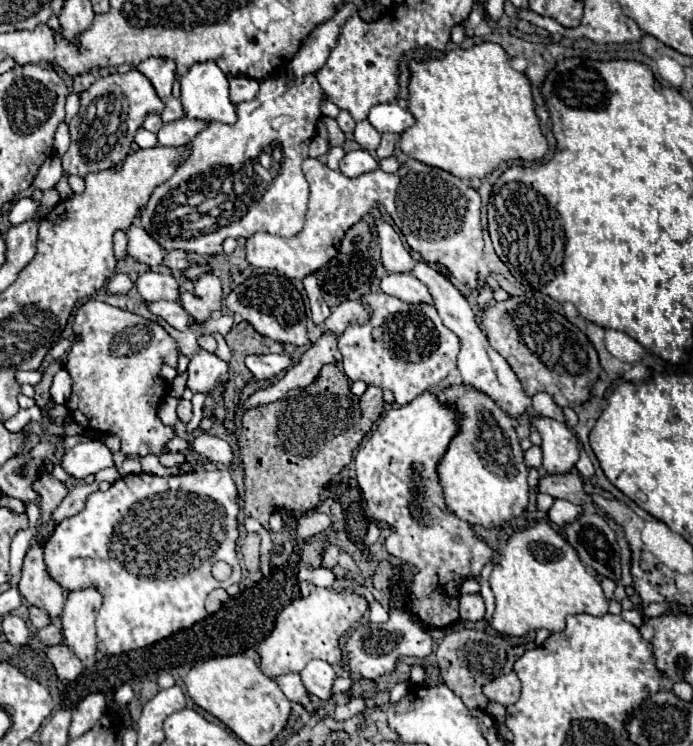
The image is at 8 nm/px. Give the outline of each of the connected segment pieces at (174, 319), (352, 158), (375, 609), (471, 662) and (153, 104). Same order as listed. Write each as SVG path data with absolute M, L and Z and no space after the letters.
M164 300L150 302L148 310L152 314L162 316L170 326L174 326L180 332L186 332L190 328L190 316L188 316L188 312L178 302L164 302Z
M368 150L348 152L340 162L340 172L348 178L360 176L364 172L372 172L378 168L378 158L374 158Z
M377 601L370 608L370 621L373 623L383 623L385 617L385 621L389 618L388 610L384 609L381 604Z
M452 630L440 642L436 650L436 660L440 664L440 676L444 684L452 692L456 692L456 696L460 696L470 710L484 710L490 700L484 696L482 686L502 674L502 668L506 664L506 640L490 636L482 630Z
M132 68L126 74L110 74L96 80L80 100L78 114L68 122L72 144L68 152L62 156L62 168L66 174L74 174L86 178L90 172L102 172L108 168L116 168L132 150L134 134L142 128L142 122L148 114L160 114L164 110L164 102L156 96L150 80Z

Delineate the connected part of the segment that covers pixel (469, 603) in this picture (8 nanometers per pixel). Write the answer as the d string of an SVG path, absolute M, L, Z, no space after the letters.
M466 594L460 596L460 618L468 622L484 620L484 600L480 594Z

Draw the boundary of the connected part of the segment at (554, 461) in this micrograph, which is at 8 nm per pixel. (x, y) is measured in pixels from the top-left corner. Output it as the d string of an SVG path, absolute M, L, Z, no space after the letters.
M534 418L532 426L542 434L544 470L548 474L566 474L578 462L578 444L572 430L552 418Z

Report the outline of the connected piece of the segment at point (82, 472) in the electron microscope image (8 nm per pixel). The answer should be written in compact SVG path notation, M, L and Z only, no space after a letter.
M86 440L64 454L62 466L70 476L86 478L114 466L114 458L102 440Z

